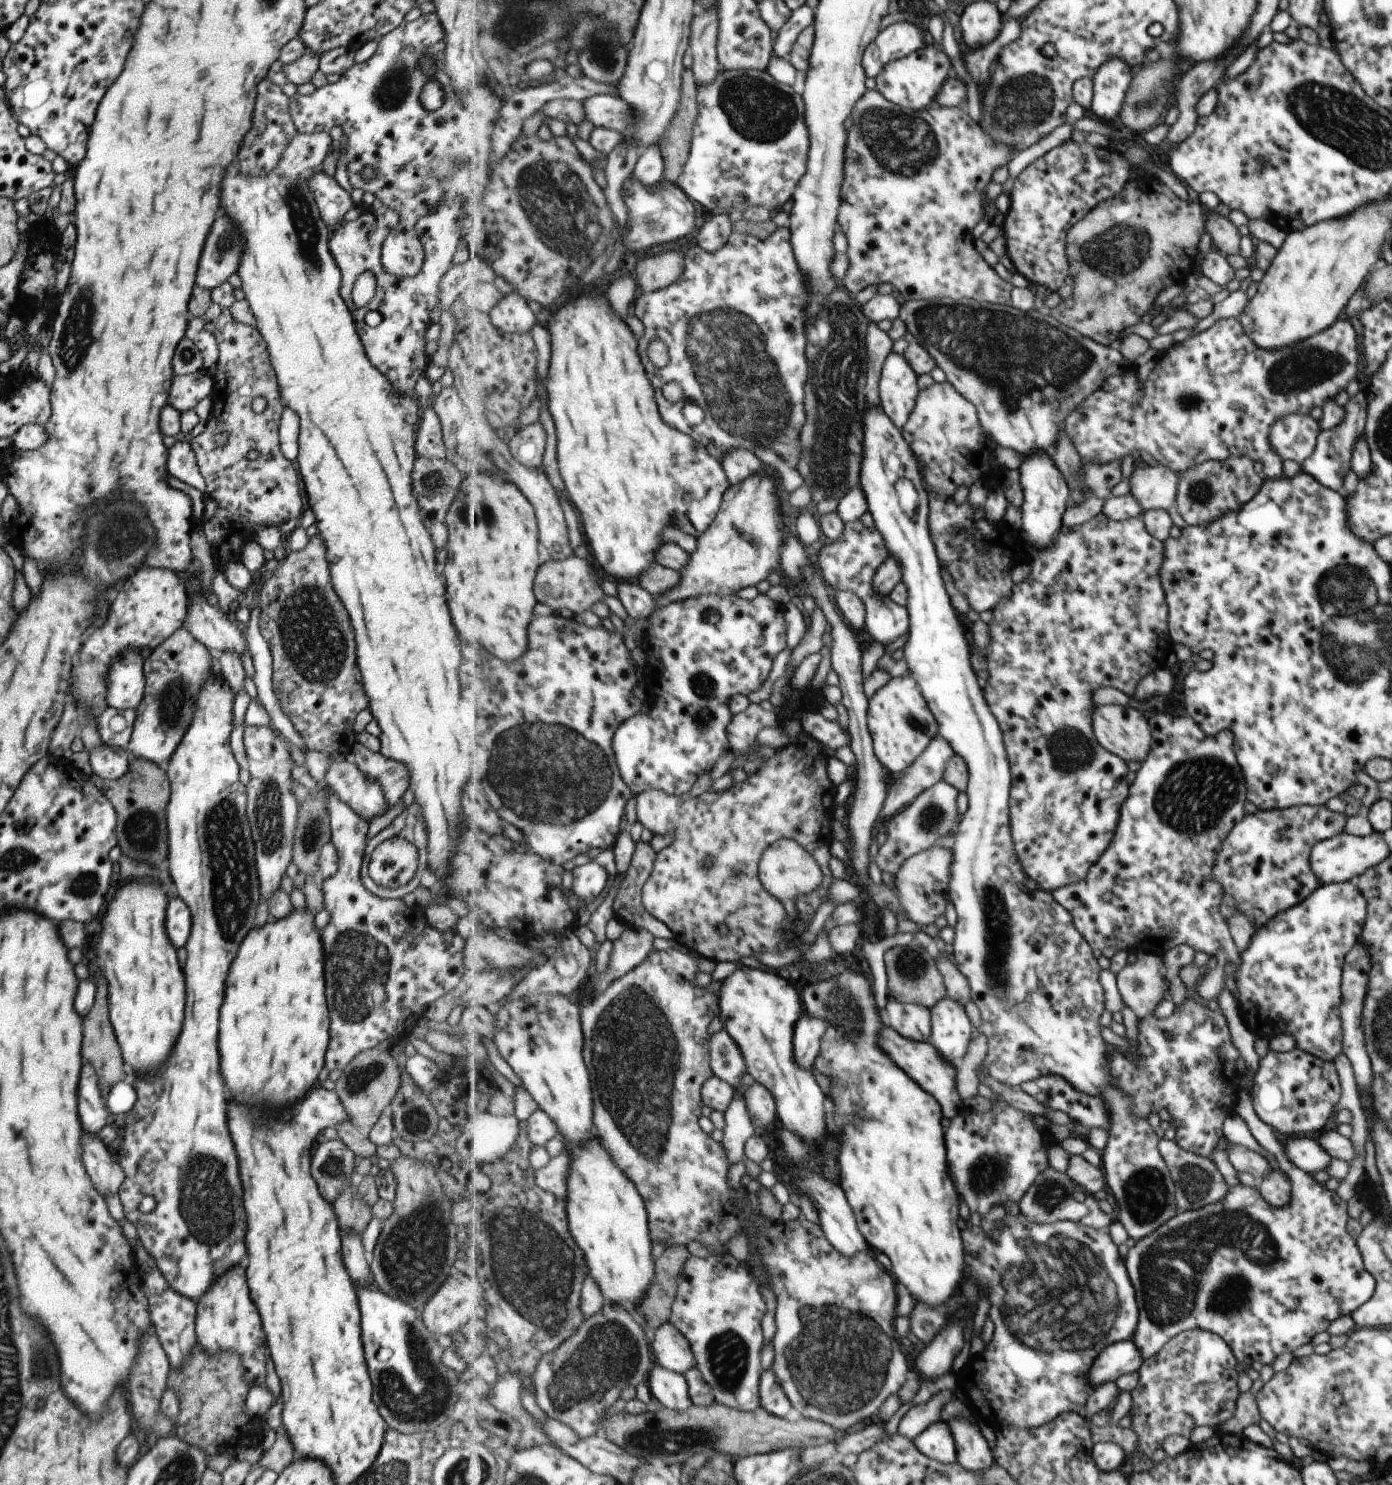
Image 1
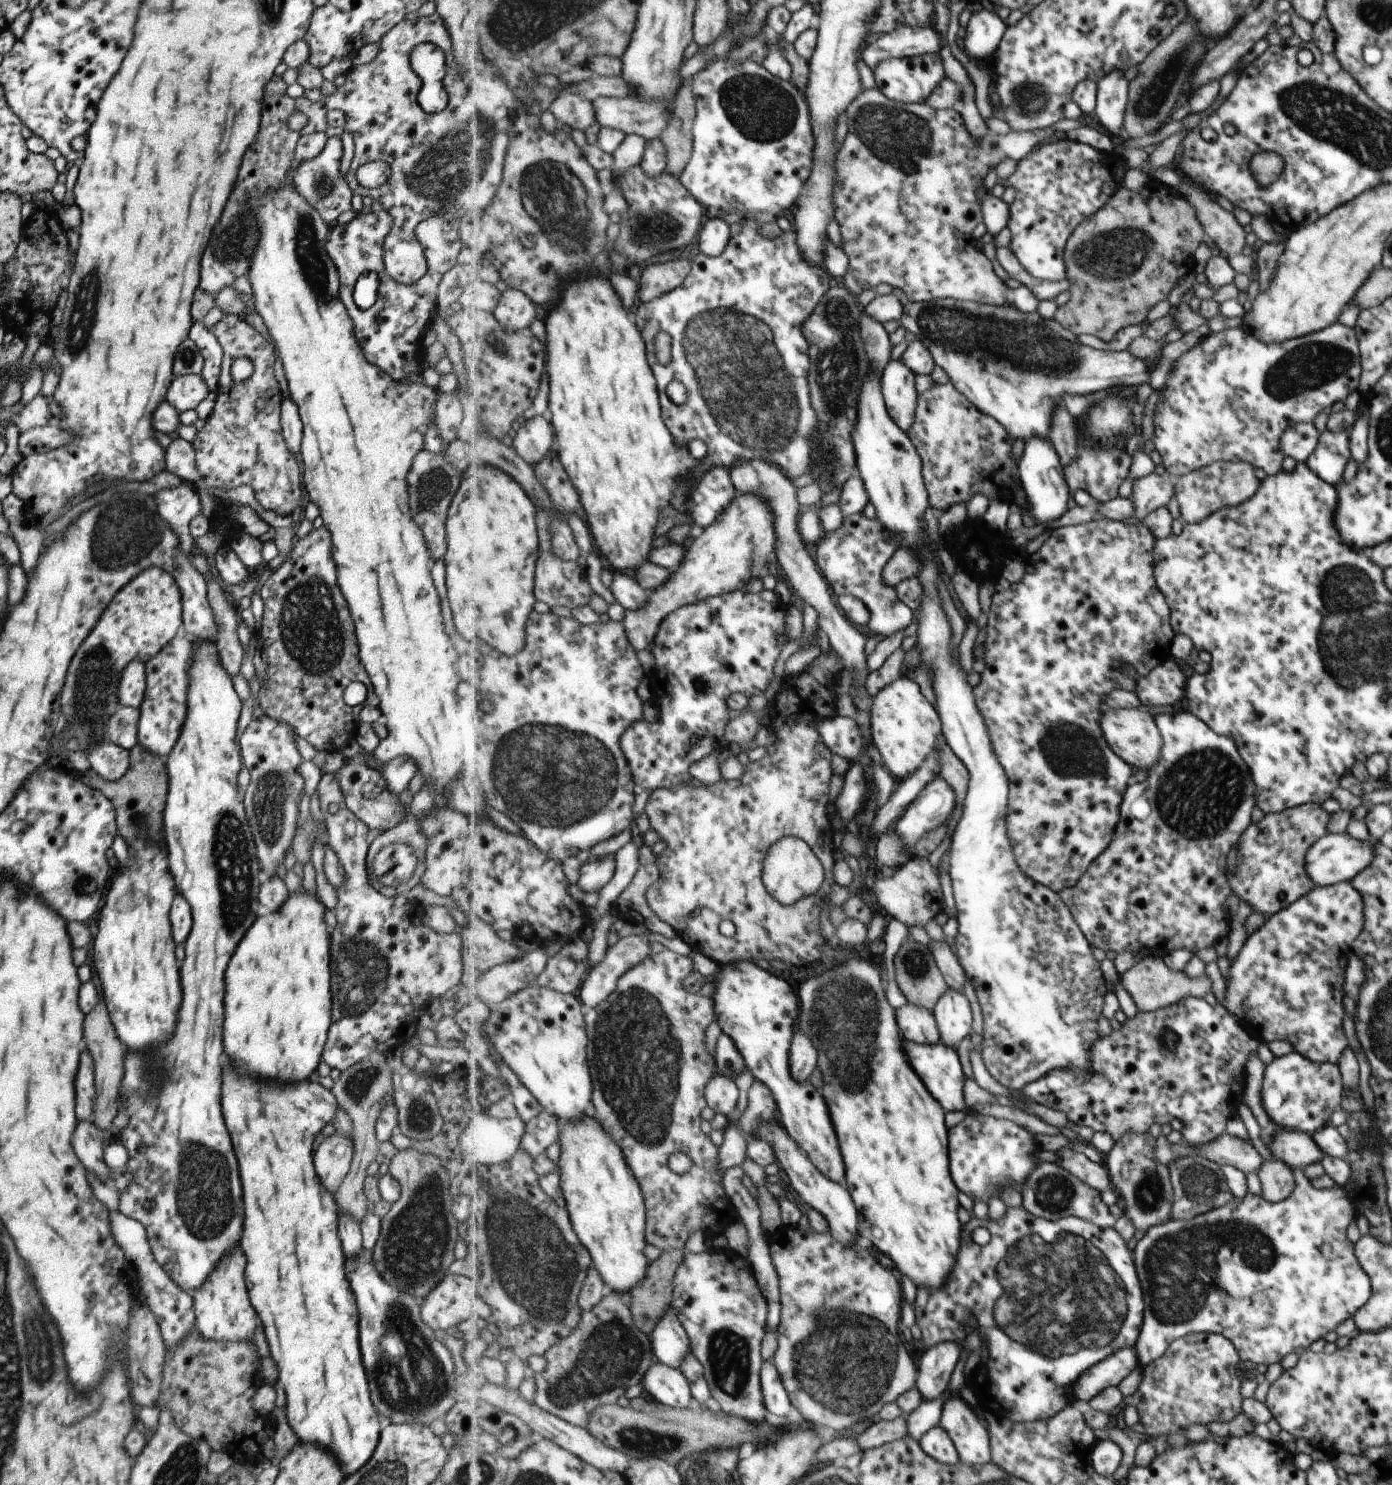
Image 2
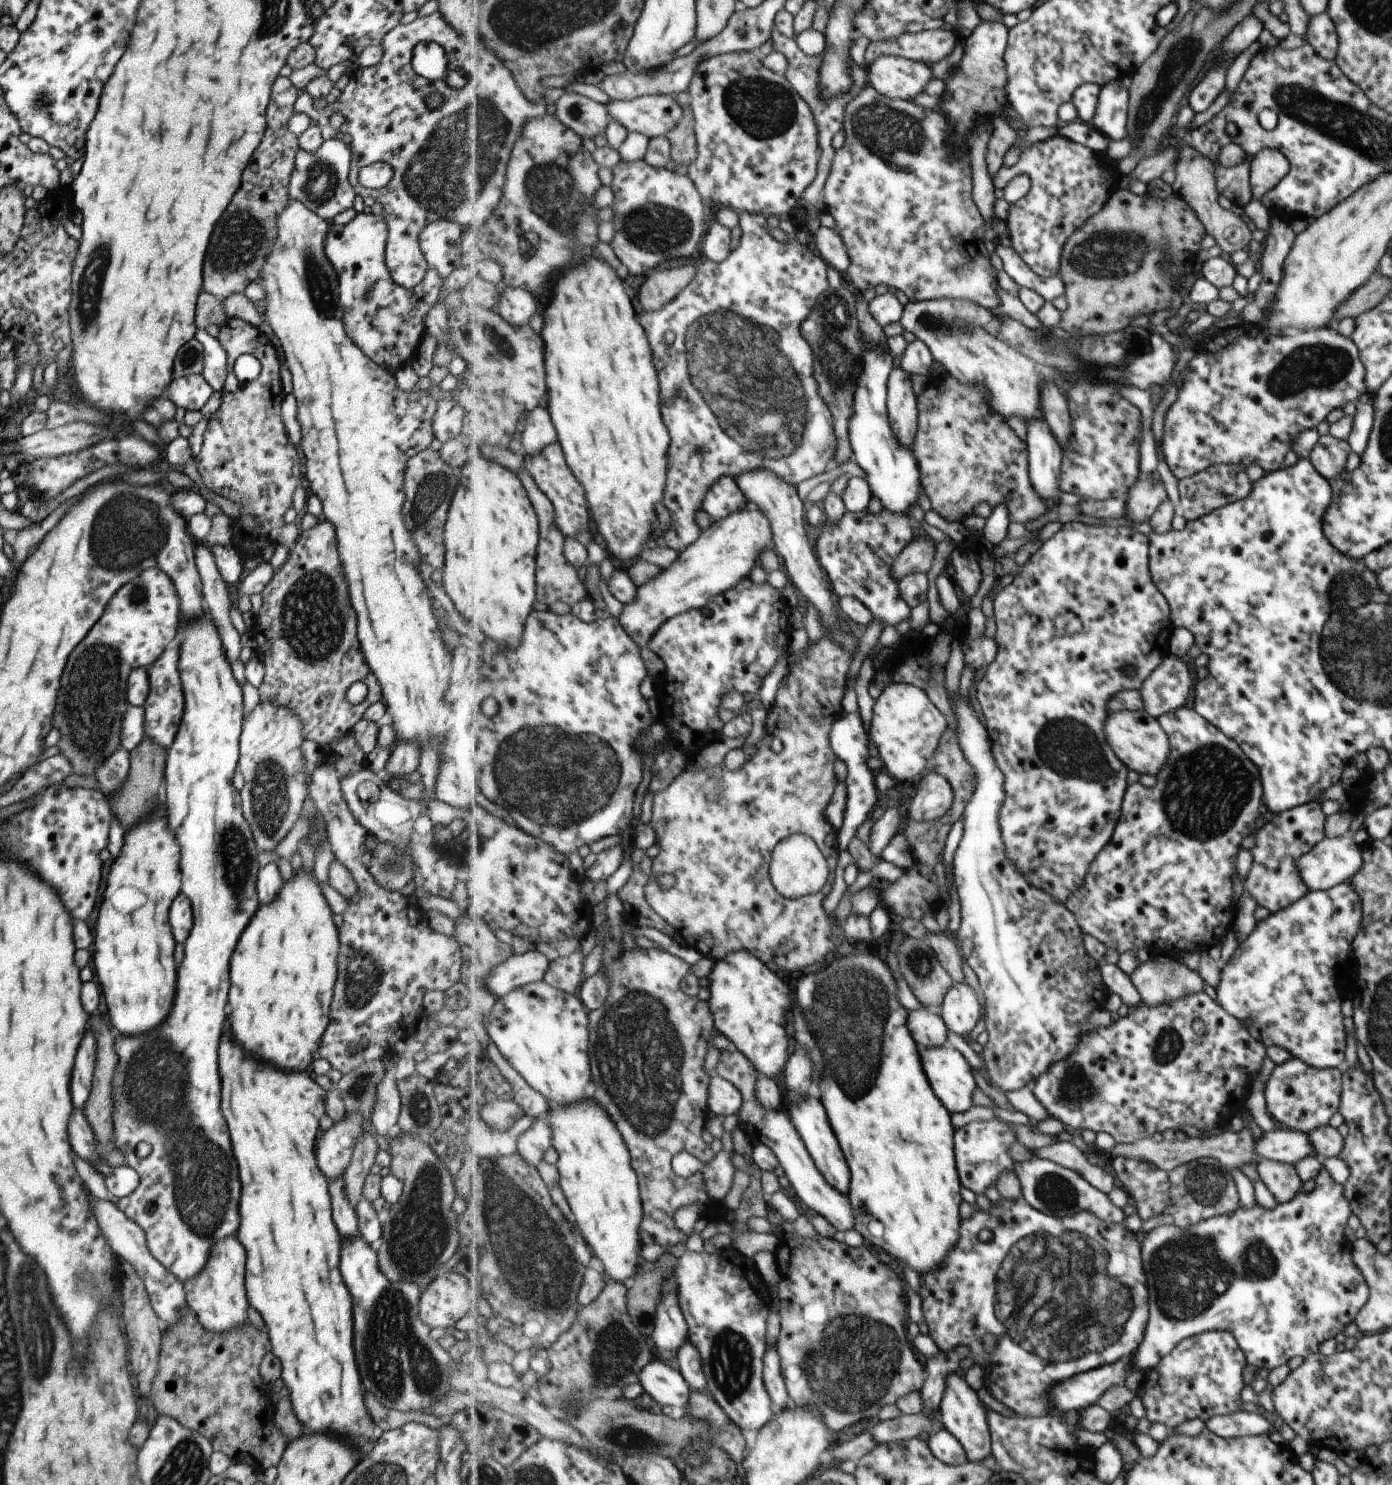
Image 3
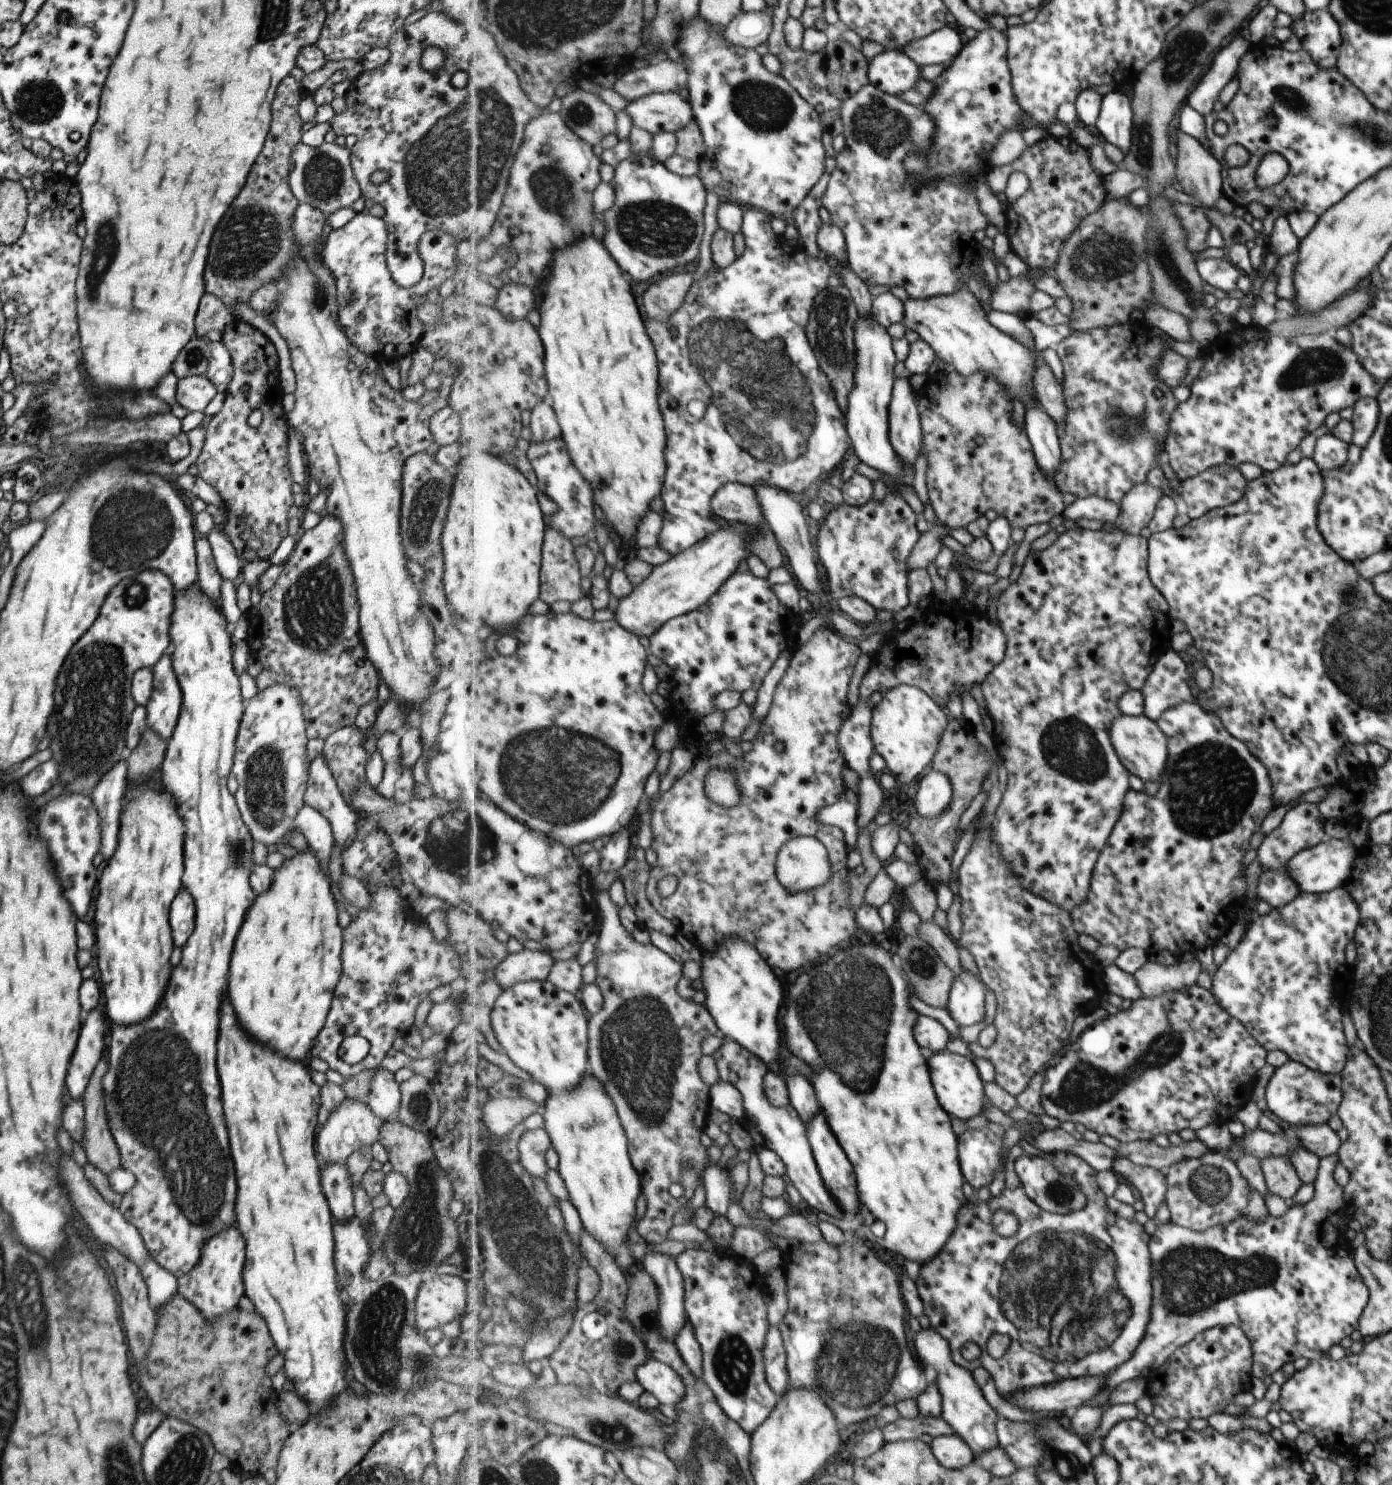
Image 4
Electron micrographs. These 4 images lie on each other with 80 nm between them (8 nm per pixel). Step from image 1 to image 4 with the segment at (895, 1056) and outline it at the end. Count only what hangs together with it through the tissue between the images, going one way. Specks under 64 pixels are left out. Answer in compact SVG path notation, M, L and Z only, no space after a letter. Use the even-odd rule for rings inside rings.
M947 1050L932 1054L929 1064L932 1068L932 1081L936 1087L937 1096L944 1109L953 1117L964 1121L975 1118L981 1114L983 1107L986 1107L986 1090L984 1080L981 1078L980 1070L973 1060L967 1056L954 1054Z

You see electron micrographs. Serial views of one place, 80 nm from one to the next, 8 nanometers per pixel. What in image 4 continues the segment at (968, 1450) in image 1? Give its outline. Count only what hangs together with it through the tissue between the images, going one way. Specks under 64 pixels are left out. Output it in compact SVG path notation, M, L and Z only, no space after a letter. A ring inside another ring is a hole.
M923 1328L915 1334L915 1350L925 1366L933 1366L936 1372L935 1381L942 1394L941 1416L956 1430L967 1444L972 1446L975 1454L999 1447L998 1430L996 1427L998 1413L987 1402L983 1390L975 1380L973 1372L959 1366L953 1358L951 1345L943 1335L937 1334L933 1328Z

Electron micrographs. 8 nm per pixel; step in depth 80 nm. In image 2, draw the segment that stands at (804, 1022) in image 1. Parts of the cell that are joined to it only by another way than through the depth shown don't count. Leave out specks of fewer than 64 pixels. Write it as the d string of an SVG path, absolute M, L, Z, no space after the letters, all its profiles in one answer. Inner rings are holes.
M797 1032L792 1043L791 1066L792 1076L797 1082L809 1082L811 1074L817 1068L817 1050L813 1048L813 1042L803 1034Z

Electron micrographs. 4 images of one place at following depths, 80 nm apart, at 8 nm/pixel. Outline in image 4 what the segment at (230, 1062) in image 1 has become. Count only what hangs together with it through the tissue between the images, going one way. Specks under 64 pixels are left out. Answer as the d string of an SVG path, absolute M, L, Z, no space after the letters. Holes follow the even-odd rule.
M307 846L303 851L295 851L291 858L283 859L283 862L273 871L271 884L258 895L255 895L253 904L245 910L245 918L241 922L241 930L237 932L237 938L233 942L233 952L231 952L231 960L229 960L229 982L227 982L227 994L229 994L229 1002L233 1006L233 1010L237 1012L237 1020L241 1022L241 1026L245 1028L245 1032L249 1036L253 1036L257 1042L265 1040L265 1044L269 1044L275 1052L279 1052L281 1056L289 1058L289 1060L303 1060L310 1052L311 1040L316 1038L316 1034L321 1030L326 1014L330 1007L330 1000L333 998L333 991L341 974L341 947L342 947L342 928L337 925L337 914L339 912L337 903L331 895L331 886L326 874L319 866L319 861L315 853Z

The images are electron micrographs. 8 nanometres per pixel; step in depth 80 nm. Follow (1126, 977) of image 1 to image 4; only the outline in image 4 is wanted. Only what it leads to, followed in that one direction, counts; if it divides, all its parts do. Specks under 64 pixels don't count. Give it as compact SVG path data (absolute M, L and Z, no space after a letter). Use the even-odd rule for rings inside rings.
M1194 956L1191 961L1176 961L1167 967L1147 962L1133 976L1142 996L1154 997L1162 992L1176 991L1195 984L1199 972L1200 962Z

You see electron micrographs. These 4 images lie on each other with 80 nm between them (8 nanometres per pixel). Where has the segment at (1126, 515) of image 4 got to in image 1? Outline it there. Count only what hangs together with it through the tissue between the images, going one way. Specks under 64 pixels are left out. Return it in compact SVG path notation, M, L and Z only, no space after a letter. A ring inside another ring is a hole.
M1167 465L1133 466L1130 476L1130 492L1143 511L1167 510L1176 498L1179 475Z

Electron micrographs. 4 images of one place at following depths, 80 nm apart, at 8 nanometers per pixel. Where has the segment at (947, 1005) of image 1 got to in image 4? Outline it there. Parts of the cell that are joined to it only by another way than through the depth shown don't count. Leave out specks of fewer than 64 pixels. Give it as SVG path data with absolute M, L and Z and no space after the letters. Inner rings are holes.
M964 970L958 974L947 1008L957 1026L975 1026L985 1018L987 989L980 974Z

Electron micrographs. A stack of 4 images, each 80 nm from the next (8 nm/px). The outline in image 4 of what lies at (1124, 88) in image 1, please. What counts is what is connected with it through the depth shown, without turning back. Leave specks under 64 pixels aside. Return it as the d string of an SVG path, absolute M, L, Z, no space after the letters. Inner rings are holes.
M1117 90L1104 96L1096 128L1105 141L1117 145L1126 156L1129 155L1134 143L1132 100Z

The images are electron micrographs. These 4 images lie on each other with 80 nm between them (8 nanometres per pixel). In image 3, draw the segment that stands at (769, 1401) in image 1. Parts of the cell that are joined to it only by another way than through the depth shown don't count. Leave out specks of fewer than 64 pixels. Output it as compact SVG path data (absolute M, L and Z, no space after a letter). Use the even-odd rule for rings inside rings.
M778 1346L768 1350L764 1355L764 1383L772 1396L773 1406L779 1410L793 1409L795 1401L789 1396L788 1384L785 1382L781 1356L777 1352Z

